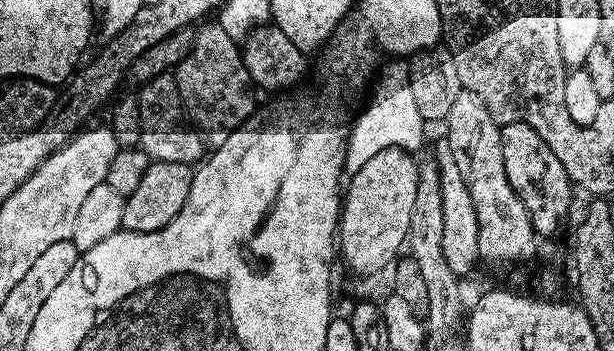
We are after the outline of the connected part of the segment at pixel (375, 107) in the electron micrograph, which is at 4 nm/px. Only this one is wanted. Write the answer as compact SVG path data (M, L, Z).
M392 59L384 69L368 106L350 125L348 134L348 150L344 156L344 167L349 174L354 174L362 167L362 163L370 163L374 155L387 149L406 149L416 151L424 141L426 122L418 115L418 103L414 100L414 91L408 86L408 65L403 60Z

